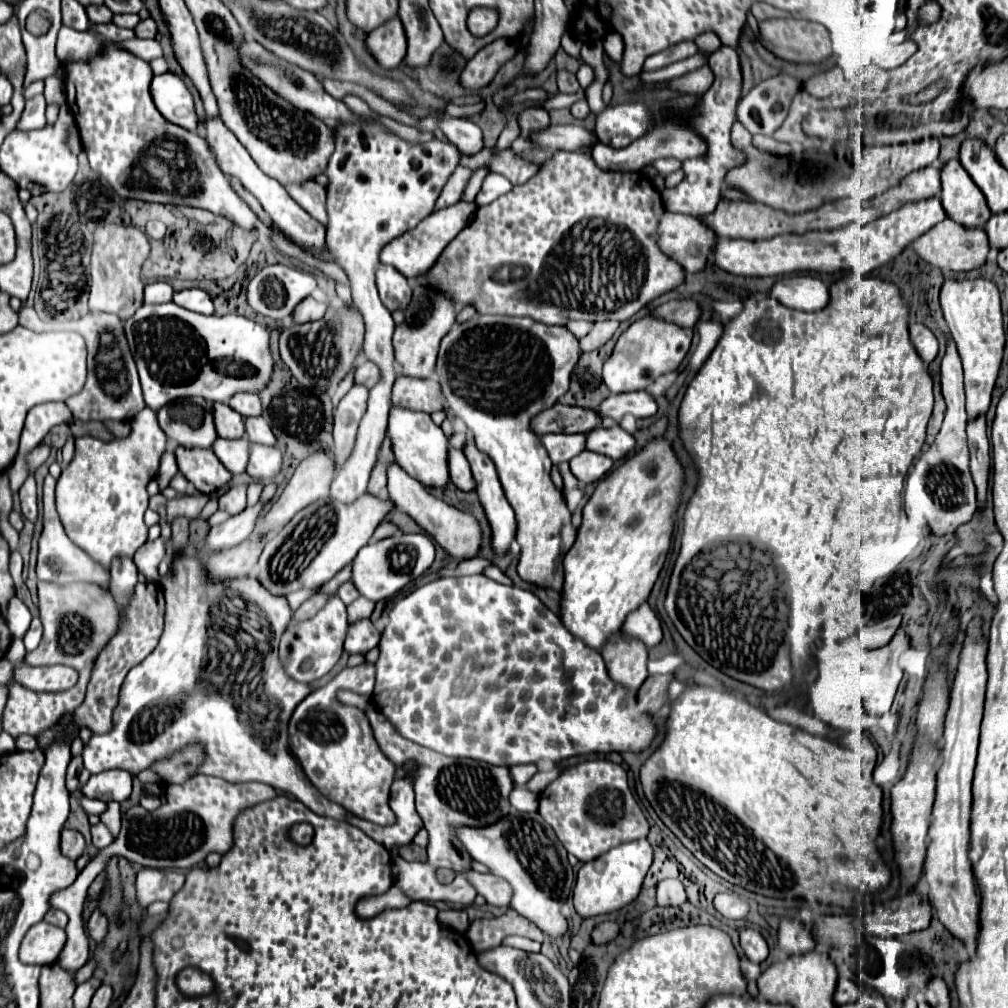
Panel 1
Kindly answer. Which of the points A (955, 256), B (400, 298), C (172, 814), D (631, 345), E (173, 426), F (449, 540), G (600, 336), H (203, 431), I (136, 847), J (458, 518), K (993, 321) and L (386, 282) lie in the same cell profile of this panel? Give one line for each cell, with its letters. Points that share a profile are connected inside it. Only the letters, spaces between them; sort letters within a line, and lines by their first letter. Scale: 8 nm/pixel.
A
B L
C I
D
E H
F J
G
K

